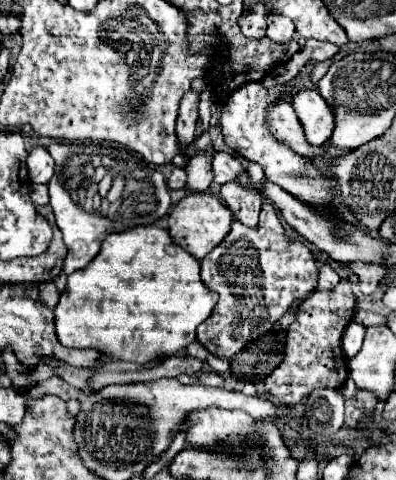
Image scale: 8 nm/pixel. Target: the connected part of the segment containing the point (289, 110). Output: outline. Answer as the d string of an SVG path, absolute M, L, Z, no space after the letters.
M279 101L269 107L267 111L269 131L283 143L287 143L293 151L297 151L303 157L321 157L325 151L321 147L311 147L303 135L303 125L299 123L299 117L295 115L295 109L287 101Z

